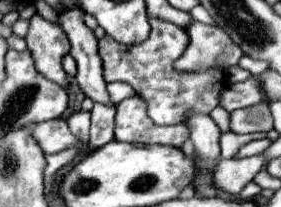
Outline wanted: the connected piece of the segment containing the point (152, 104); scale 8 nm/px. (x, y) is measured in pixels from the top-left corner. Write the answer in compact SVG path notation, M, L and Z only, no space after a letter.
M148 16L152 33L144 43L122 45L110 35L100 39L100 55L104 61L104 79L124 81L136 89L136 93L148 103L148 117L156 125L176 125L186 119L190 111L210 113L218 105L218 97L224 85L224 71L206 71L206 73L176 73L172 63L178 55L184 53L188 45L188 33L184 27L162 19Z

